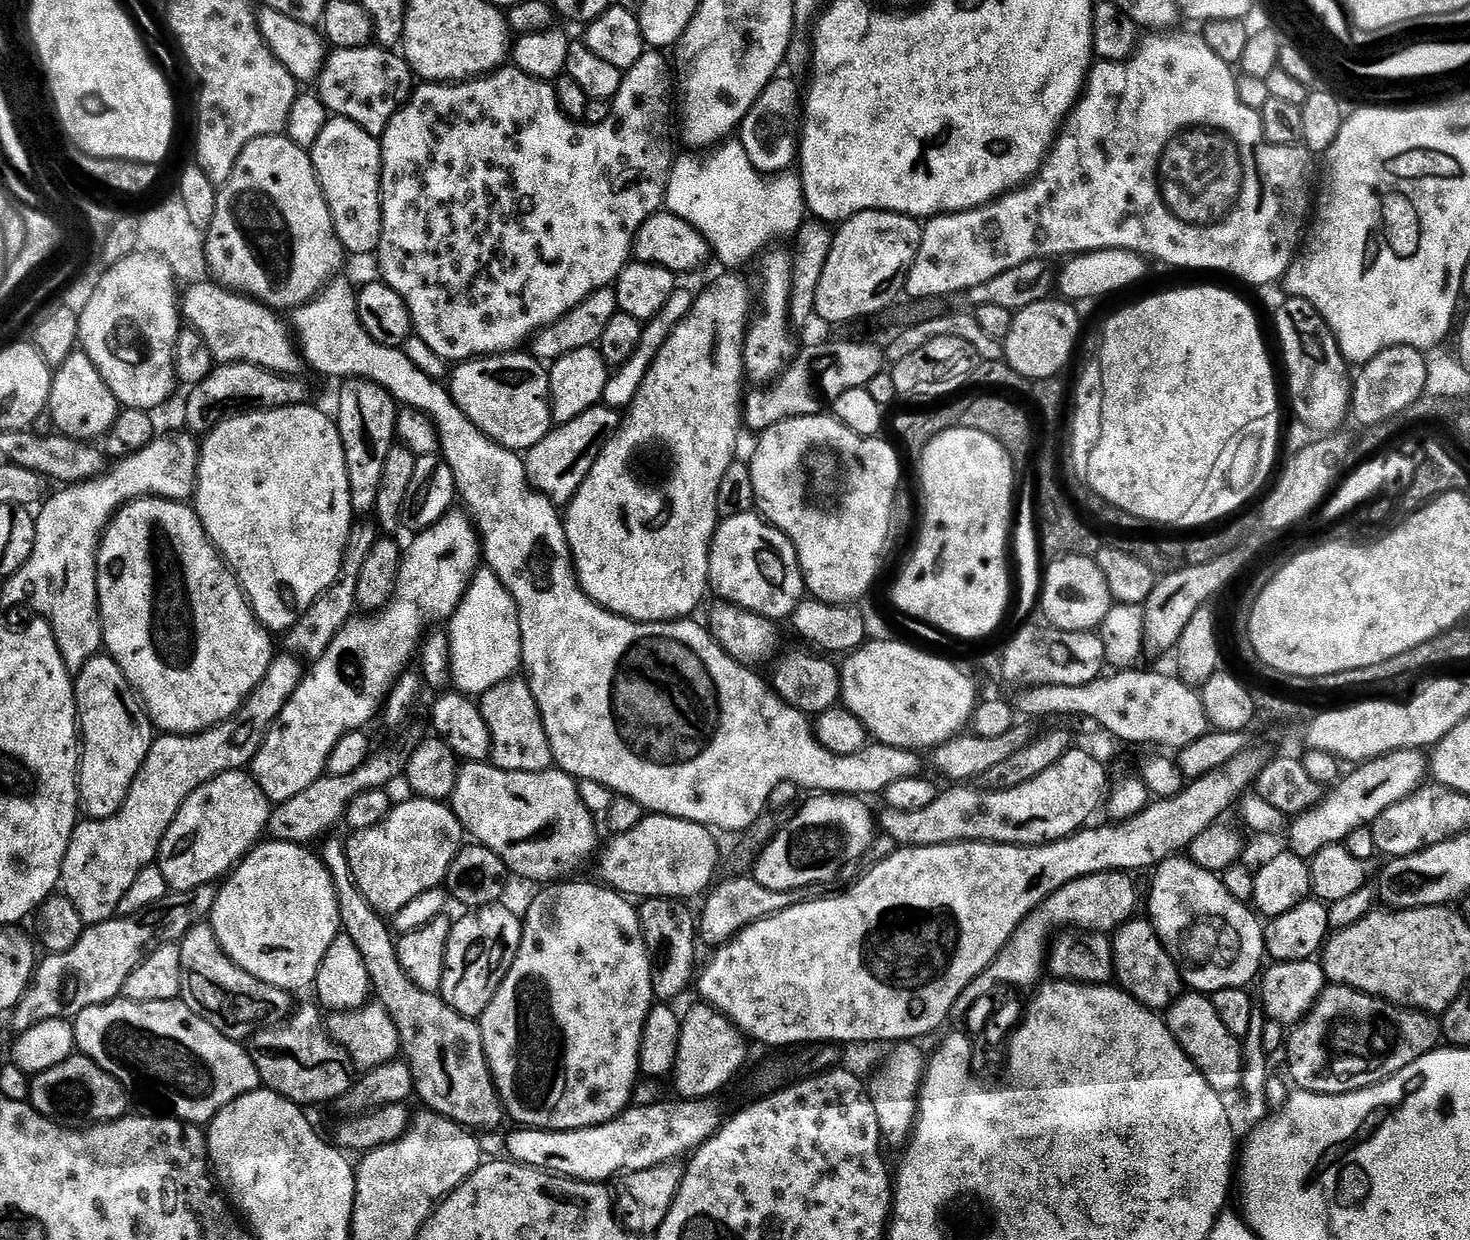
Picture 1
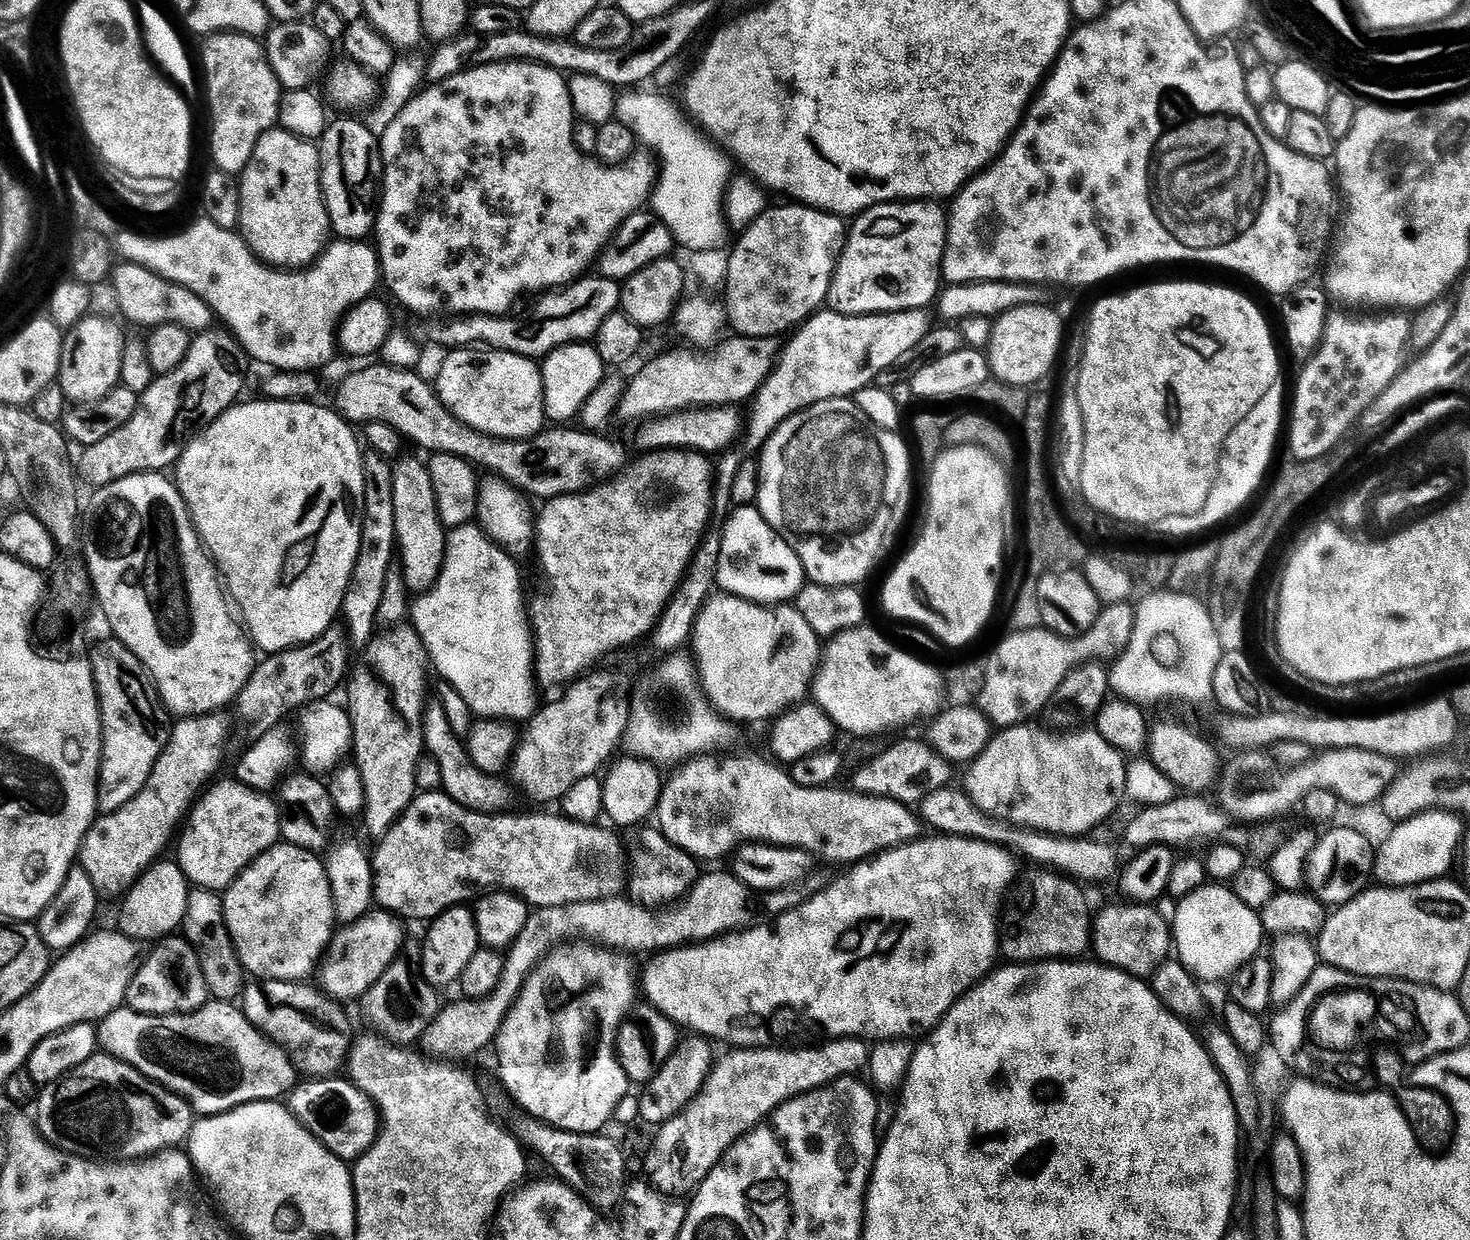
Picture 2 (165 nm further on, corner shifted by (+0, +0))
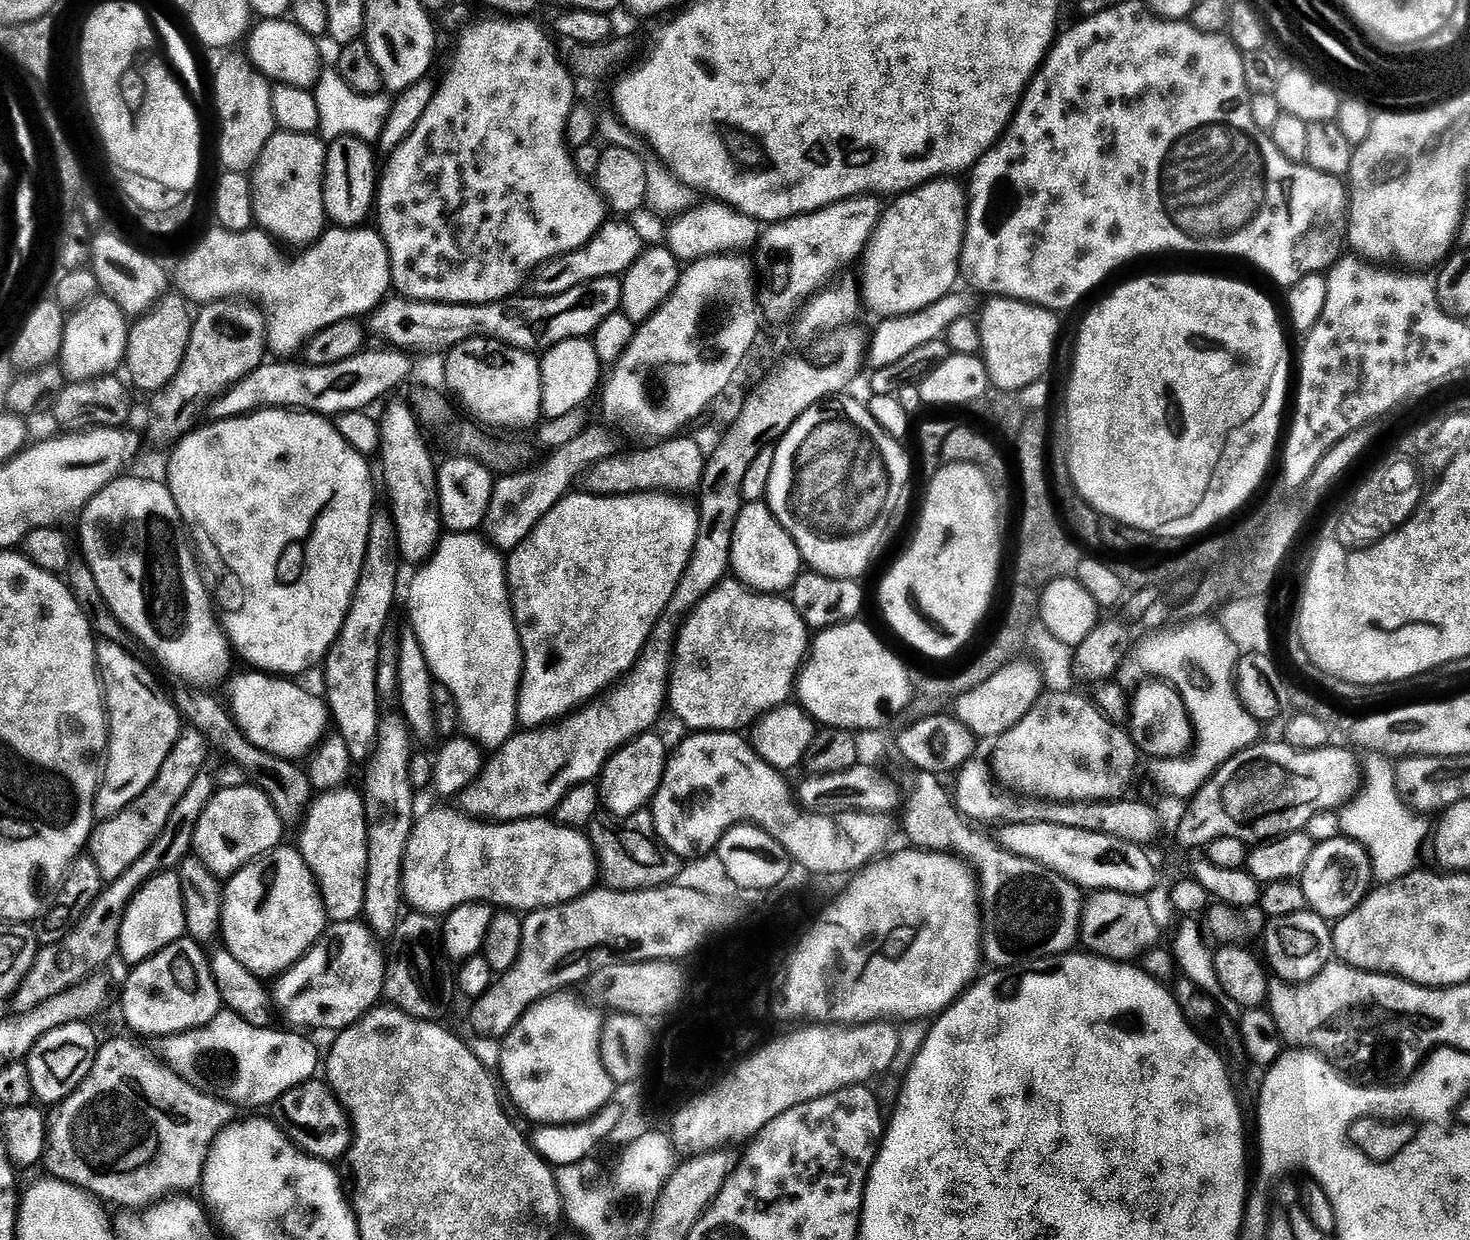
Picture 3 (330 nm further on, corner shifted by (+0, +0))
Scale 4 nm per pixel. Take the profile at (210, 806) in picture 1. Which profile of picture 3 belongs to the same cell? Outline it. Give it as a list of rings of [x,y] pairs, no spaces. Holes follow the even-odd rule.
[[[251,787],[220,788],[196,817],[196,833],[192,843],[194,854],[215,876],[230,878],[259,856],[281,847],[283,840],[280,839],[286,832],[286,826],[264,789]]]

